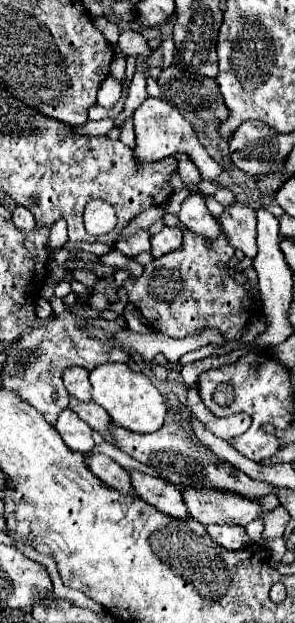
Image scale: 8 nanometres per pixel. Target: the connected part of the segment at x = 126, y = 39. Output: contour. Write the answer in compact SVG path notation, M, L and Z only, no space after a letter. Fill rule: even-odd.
M131 29L121 33L117 45L119 45L119 51L117 51L119 57L129 57L129 55L133 55L133 57L137 57L137 55L149 57L153 53L149 43L137 31L131 31Z

